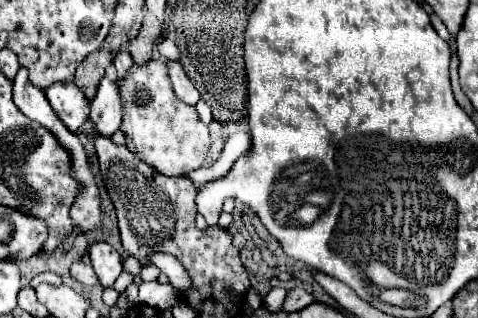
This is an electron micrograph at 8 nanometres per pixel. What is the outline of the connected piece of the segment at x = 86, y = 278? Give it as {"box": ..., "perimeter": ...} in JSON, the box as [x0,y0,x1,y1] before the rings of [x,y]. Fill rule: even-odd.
{"box":[70,261,100,285],"perimeter":[[[82,261],[72,263],[72,267],[70,267],[70,275],[72,275],[76,281],[84,283],[84,285],[100,285],[100,281],[98,281],[98,277],[96,277],[92,265],[84,265]]]}

